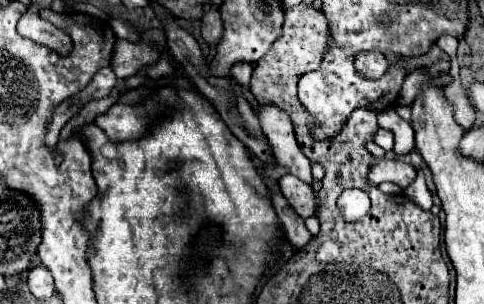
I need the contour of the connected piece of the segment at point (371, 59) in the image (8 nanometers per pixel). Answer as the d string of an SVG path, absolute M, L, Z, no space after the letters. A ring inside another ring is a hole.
M356 53L356 71L362 75L362 77L382 77L388 69L388 61L382 53Z

